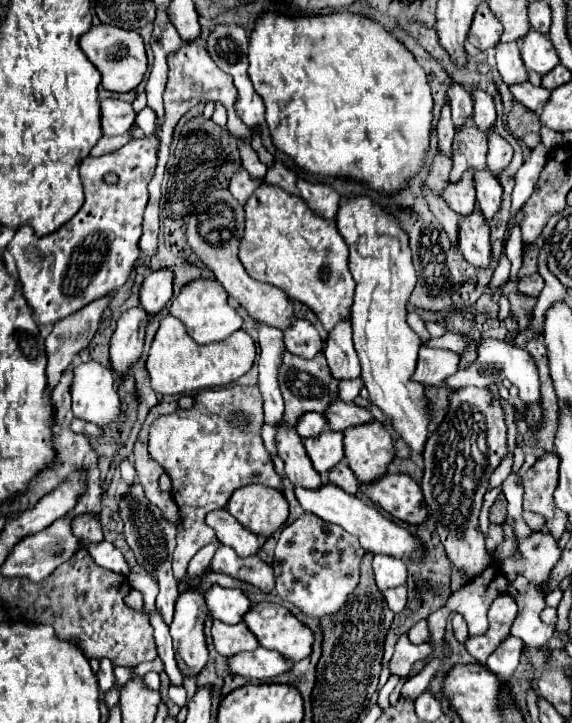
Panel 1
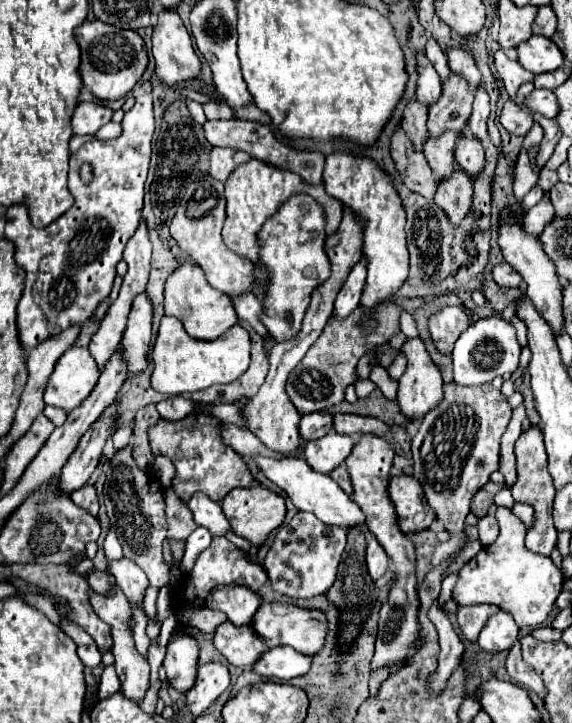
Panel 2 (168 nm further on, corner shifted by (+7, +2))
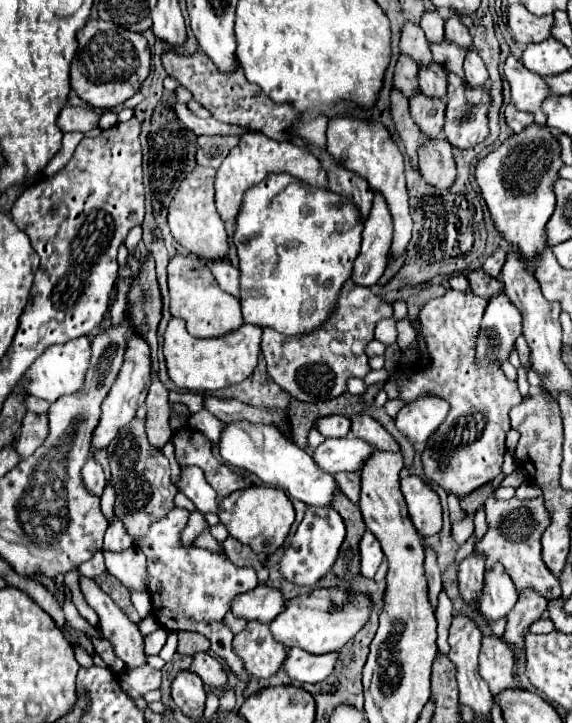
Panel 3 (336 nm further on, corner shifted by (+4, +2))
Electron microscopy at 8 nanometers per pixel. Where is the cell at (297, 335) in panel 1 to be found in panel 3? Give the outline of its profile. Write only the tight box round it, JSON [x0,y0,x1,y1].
[232,172,364,336]

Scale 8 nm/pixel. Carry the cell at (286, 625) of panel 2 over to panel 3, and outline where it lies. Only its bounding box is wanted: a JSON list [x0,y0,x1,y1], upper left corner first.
[270,588,372,654]

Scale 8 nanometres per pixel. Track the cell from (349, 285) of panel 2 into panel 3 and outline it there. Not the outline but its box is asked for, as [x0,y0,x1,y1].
[352,192,392,286]

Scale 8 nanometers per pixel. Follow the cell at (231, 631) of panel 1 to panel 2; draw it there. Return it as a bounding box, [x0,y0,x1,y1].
[213,620,269,666]

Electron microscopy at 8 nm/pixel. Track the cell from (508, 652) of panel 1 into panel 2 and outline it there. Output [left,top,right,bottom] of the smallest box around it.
[479,610,519,654]

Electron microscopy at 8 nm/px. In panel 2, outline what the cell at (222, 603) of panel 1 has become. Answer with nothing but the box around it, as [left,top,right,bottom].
[205,586,261,626]

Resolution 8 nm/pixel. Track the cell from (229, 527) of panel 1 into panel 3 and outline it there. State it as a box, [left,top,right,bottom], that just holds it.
[176,466,218,514]

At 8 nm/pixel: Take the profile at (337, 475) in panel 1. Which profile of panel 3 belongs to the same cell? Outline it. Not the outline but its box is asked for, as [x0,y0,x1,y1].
[334,474,360,504]

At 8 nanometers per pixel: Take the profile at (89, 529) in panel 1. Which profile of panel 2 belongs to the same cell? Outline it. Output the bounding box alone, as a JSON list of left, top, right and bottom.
[71,486,99,516]

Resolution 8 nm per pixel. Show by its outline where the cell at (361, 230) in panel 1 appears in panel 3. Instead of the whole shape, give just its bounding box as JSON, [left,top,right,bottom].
[326,116,412,256]

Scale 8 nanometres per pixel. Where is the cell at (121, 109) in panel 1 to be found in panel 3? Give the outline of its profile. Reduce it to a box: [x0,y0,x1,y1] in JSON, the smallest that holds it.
[58,106,100,132]

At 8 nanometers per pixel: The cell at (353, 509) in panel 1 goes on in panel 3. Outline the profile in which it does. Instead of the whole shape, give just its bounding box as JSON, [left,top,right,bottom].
[218,420,338,506]

